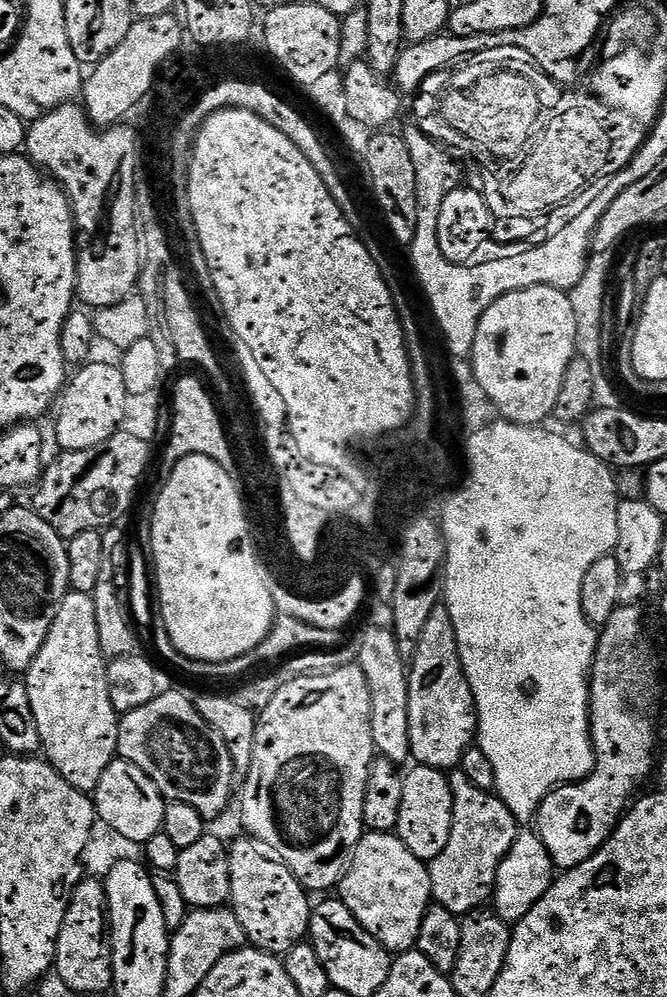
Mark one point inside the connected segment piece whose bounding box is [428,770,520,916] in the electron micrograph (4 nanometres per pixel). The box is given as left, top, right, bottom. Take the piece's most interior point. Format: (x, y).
(463, 877)

